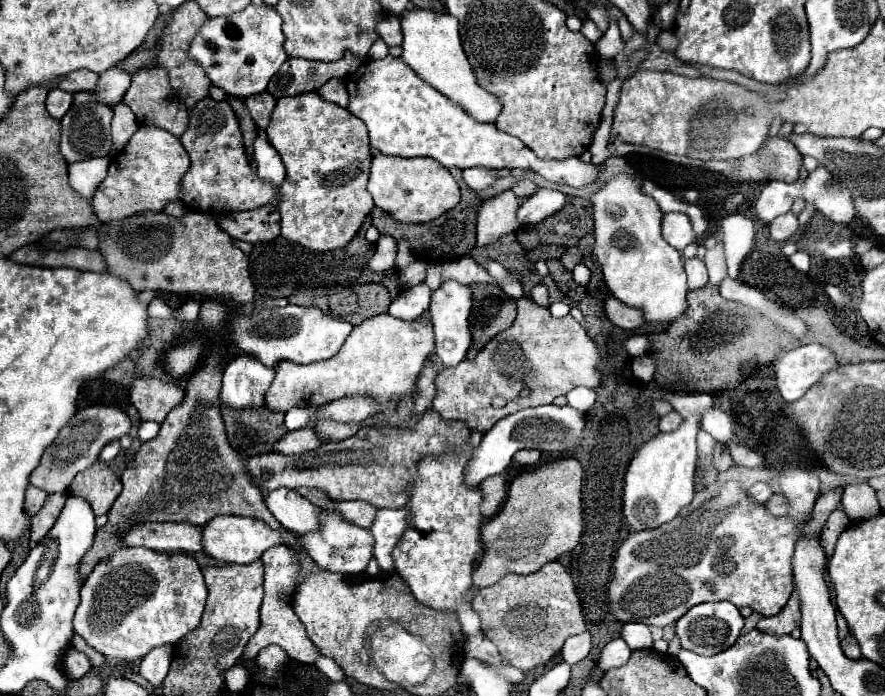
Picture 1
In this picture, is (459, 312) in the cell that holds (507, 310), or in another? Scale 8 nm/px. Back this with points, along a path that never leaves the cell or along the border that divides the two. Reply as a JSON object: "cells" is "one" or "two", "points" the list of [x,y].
{"cells":"two","points":[[466,359],[469,348],[472,344],[470,315],[472,312],[473,301],[470,287]]}

